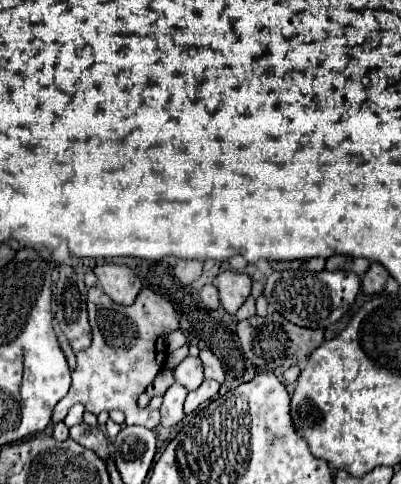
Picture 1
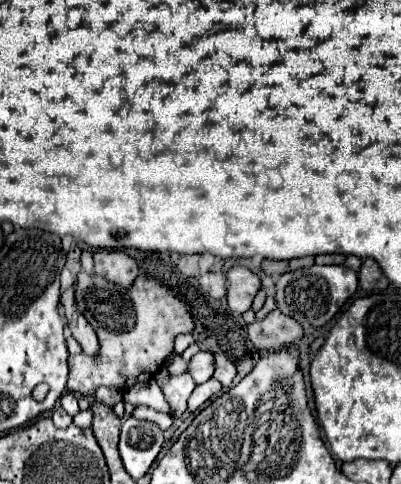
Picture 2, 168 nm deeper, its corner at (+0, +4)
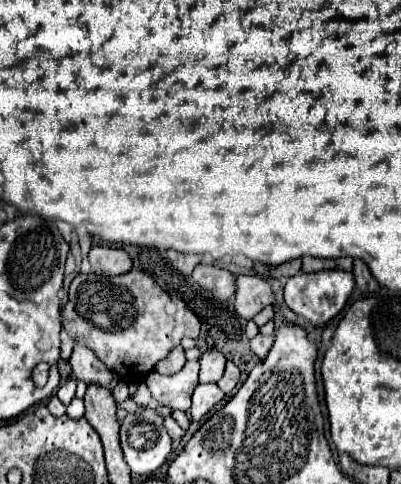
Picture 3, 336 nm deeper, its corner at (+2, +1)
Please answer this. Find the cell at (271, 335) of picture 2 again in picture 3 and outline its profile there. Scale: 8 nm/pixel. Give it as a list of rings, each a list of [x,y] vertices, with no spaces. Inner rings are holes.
[[[258,335],[256,339],[252,339],[252,341],[250,341],[250,346],[256,356],[263,361],[270,351],[272,341],[274,341],[274,337],[262,337],[262,335]]]

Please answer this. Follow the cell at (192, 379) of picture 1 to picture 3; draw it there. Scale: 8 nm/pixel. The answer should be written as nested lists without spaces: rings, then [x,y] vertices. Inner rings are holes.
[[[206,351],[200,357],[200,383],[220,381],[226,367],[226,357],[220,351]]]

